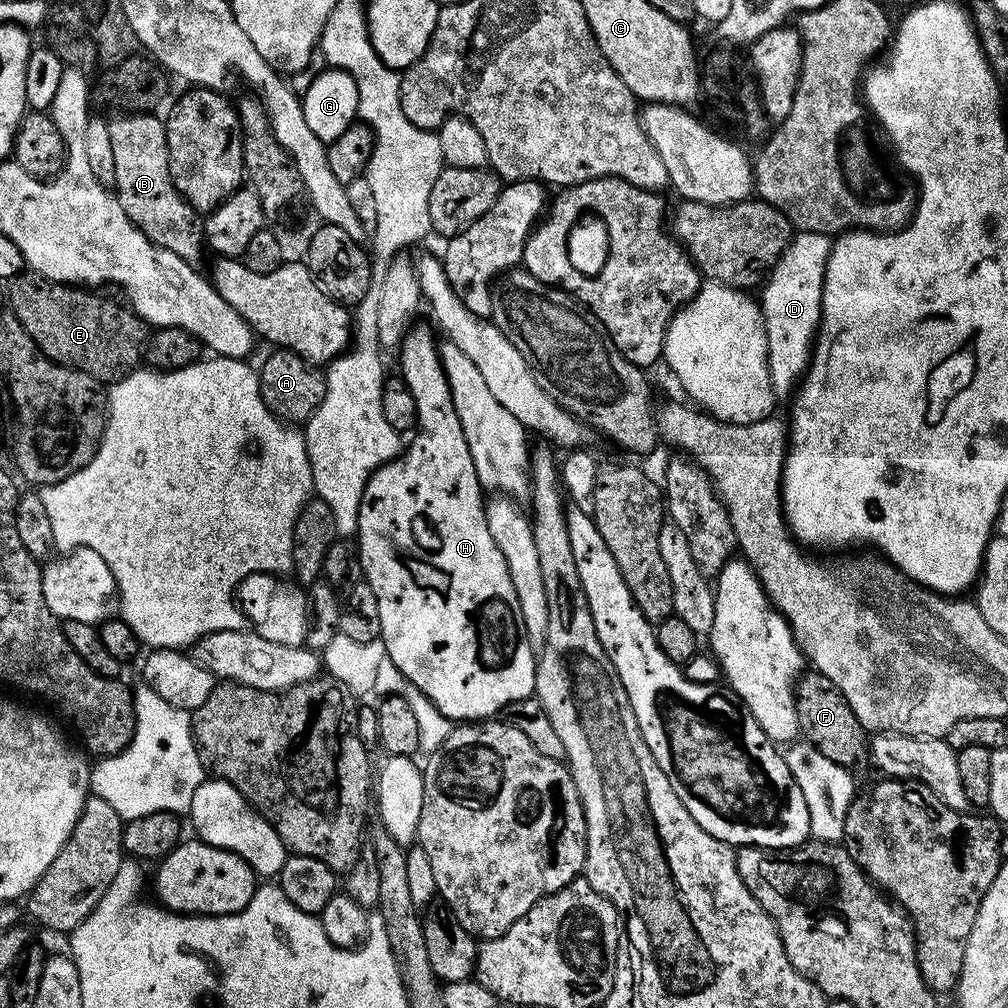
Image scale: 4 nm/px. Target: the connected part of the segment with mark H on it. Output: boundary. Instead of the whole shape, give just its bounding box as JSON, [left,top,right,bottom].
[355,322,537,722]

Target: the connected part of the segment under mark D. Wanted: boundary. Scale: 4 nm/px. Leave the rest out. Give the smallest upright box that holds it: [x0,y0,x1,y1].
[758,231,833,397]

